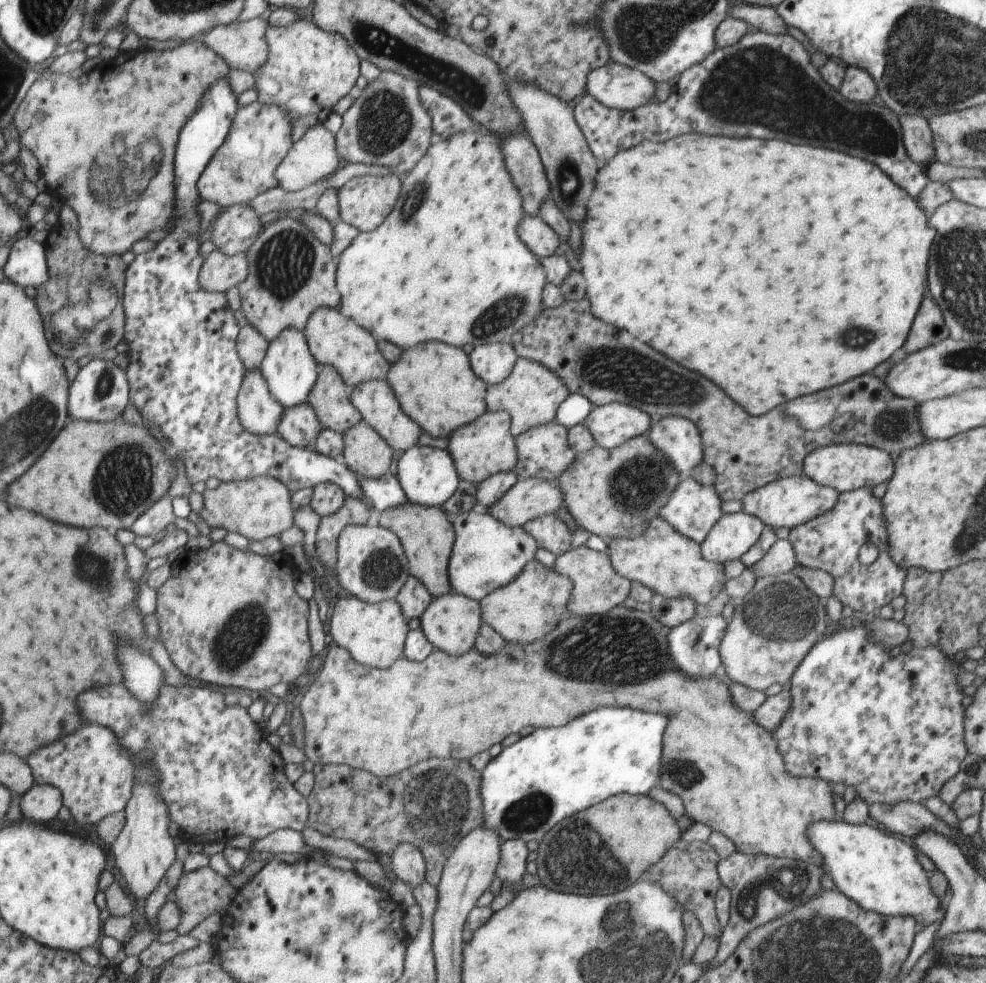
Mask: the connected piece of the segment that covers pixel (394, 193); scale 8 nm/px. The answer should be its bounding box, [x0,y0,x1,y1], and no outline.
[339,173,401,232]

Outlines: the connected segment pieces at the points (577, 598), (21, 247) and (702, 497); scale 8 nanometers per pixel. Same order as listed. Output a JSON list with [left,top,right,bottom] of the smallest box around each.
[[553,545,629,617],[2,234,50,288],[658,475,723,542]]

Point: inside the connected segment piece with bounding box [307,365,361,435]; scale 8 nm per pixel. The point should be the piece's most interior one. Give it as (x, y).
(332, 397)

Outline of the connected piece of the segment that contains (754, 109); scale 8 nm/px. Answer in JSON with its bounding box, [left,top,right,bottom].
[575,33,928,199]

